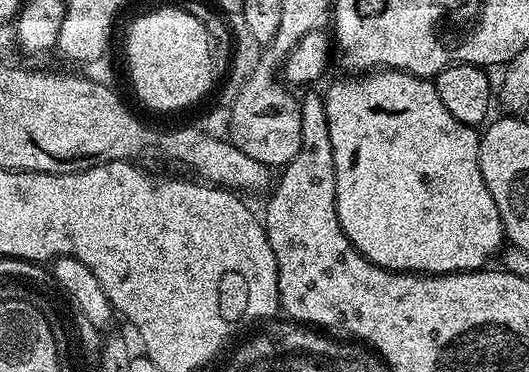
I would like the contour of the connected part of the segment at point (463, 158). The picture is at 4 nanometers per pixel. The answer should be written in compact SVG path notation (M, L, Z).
M377 70L363 77L348 77L345 83L336 83L324 95L326 121L330 125L330 145L334 145L334 169L336 170L336 216L346 237L361 255L374 265L387 271L411 273L413 275L457 275L459 271L478 271L489 266L492 258L497 258L506 236L498 205L486 189L486 181L480 168L480 137L477 128L466 125L442 105L436 84L431 78L410 75L406 71Z

